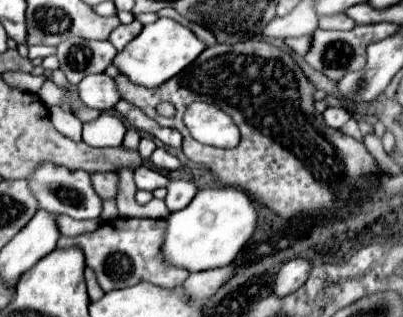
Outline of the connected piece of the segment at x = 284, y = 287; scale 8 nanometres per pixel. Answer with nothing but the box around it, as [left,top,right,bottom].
[271,259,309,297]

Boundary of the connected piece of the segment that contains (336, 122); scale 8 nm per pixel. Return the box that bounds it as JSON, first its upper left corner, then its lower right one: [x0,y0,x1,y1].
[323,107,351,129]

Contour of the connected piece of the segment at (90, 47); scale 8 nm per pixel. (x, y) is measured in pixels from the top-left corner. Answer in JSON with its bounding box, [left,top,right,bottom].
[57,37,113,85]

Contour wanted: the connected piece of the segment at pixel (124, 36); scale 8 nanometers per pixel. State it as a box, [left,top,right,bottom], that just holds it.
[109,19,143,51]

